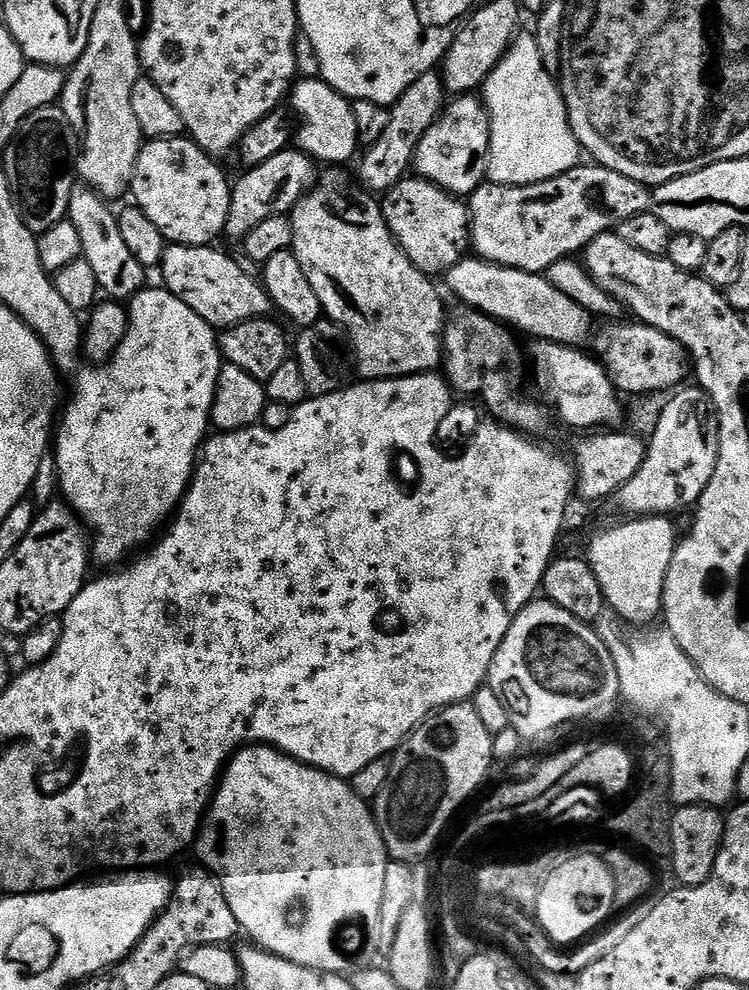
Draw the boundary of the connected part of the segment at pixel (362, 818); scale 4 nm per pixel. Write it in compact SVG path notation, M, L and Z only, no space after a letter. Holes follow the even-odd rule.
M253 744L241 748L228 761L217 785L212 802L208 806L204 823L200 826L200 835L197 836L194 852L200 855L199 863L207 868L213 876L219 879L222 890L226 894L226 902L230 902L230 910L234 910L234 918L238 918L241 929L252 935L251 943L259 946L266 952L273 952L284 960L294 962L298 966L312 968L316 972L330 972L333 974L352 974L362 968L371 968L377 963L375 947L364 948L364 944L373 943L374 933L380 926L380 911L382 910L382 890L386 890L386 866L390 863L388 851L380 837L376 825L373 809L358 794L354 794L351 783L345 782L339 776L332 776L329 772L322 772L312 768L301 760L279 752L263 744ZM348 923L356 928L352 937L343 944L336 937L336 931Z

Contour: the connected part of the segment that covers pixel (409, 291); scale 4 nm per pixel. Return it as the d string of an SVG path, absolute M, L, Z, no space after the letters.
M324 170L321 176L319 173L314 187L305 191L303 198L296 203L295 208L290 213L290 219L294 230L290 251L298 258L298 263L302 265L302 270L306 273L306 279L309 280L310 286L314 286L314 294L318 294L321 313L346 333L347 339L350 341L351 351L354 353L355 371L357 368L364 380L391 380L398 376L419 376L421 372L432 372L441 367L446 311L444 312L444 304L440 301L440 292L432 285L435 283L428 275L415 268L410 262L410 258L406 258L406 254L396 245L396 239L392 237L386 226L383 207L378 203L375 195L369 194L363 187L357 186L355 188L351 178L344 173L344 170Z

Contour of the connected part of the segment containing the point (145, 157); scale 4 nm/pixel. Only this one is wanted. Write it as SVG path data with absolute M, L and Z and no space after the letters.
M183 135L171 136L165 140L148 140L143 145L138 154L138 162L134 166L134 174L132 175L132 183L130 185L130 196L133 196L135 207L142 210L142 214L146 214L146 218L150 218L150 222L154 222L154 226L158 226L158 230L164 236L168 244L185 244L191 248L203 248L216 242L224 236L224 227L226 226L226 218L230 214L230 198L232 197L232 184L230 180L224 177L224 172L219 168L217 161L213 157L207 156L198 145L190 138Z

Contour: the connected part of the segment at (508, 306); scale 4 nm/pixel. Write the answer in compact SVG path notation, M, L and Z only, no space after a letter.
M465 258L446 273L447 280L449 290L460 299L461 305L484 312L517 333L525 332L528 336L536 336L532 338L537 341L564 344L568 348L580 348L588 339L588 343L593 339L592 313L566 298L562 290L550 283L547 275L507 268L479 258Z

